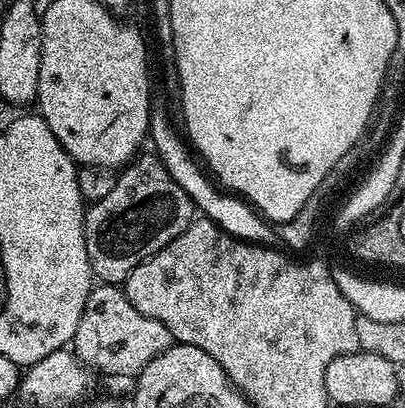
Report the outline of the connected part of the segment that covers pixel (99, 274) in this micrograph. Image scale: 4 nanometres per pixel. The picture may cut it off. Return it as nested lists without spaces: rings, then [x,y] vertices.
[[[141,153],[118,174],[115,189],[85,213],[85,244],[94,280],[121,285],[143,261],[163,249],[195,218],[191,197],[180,188],[156,154]]]

